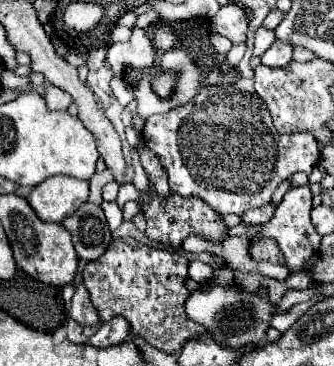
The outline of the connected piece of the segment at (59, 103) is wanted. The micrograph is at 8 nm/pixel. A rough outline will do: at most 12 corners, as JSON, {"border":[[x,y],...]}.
{"border":[[46,87],[44,99],[50,109],[64,109],[72,103],[66,91]]}

